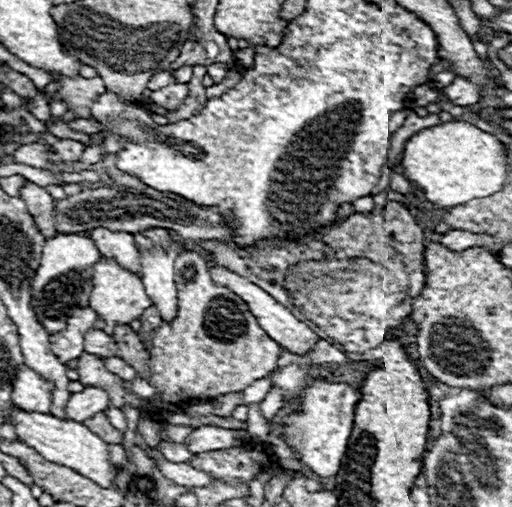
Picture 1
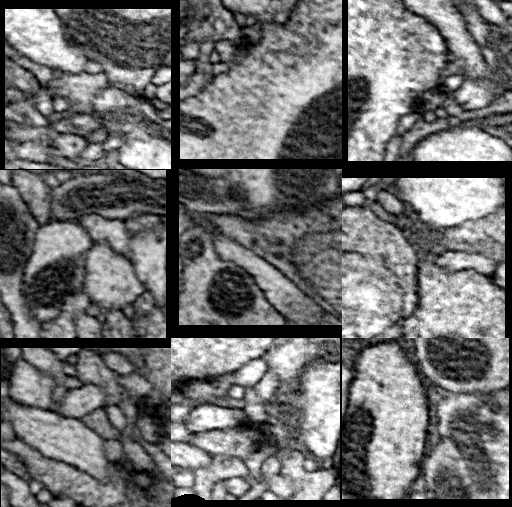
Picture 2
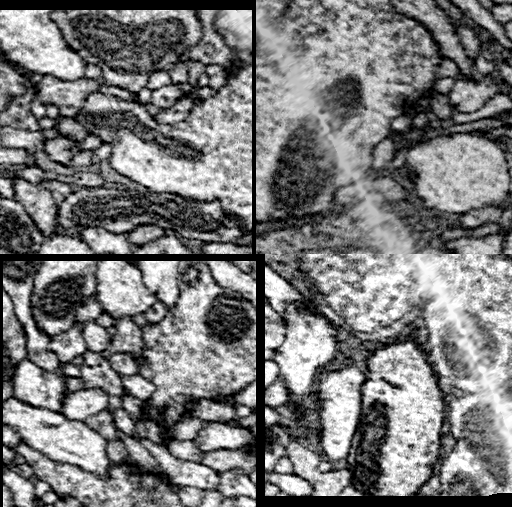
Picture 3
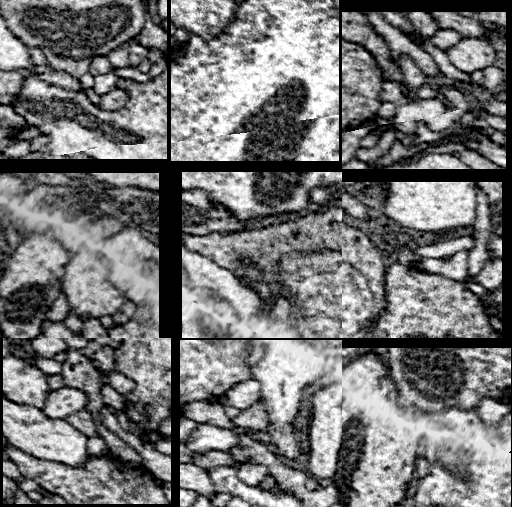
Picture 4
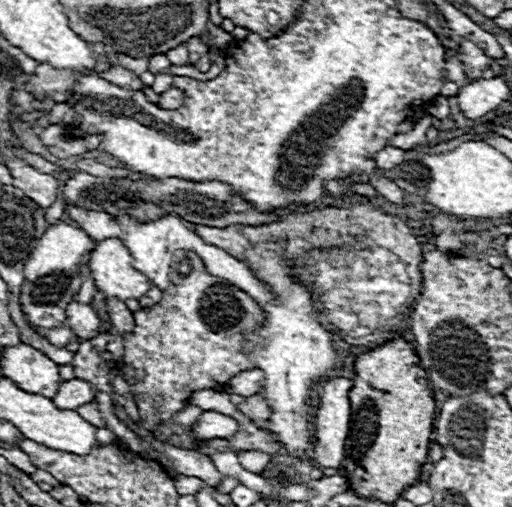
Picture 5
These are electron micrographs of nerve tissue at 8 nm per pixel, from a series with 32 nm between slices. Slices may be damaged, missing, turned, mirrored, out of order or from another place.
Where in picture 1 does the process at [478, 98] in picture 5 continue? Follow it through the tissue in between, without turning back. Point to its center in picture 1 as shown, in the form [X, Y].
[462, 92]

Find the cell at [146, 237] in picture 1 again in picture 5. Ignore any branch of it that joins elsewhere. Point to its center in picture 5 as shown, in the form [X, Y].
[145, 209]

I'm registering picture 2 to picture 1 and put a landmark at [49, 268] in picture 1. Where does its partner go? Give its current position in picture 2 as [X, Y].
[42, 255]

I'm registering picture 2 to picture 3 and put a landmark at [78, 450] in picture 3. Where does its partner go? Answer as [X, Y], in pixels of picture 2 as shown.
[72, 448]

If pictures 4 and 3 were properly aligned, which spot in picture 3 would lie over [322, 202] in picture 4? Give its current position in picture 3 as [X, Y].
[345, 200]

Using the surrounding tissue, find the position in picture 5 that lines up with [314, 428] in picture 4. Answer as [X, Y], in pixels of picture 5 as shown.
[319, 417]

